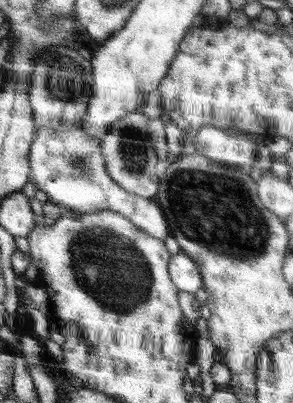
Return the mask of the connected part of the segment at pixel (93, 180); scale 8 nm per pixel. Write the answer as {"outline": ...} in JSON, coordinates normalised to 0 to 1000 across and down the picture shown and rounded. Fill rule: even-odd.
{"outline":[[[137,318],[123,345],[106,352],[99,417],[99,444],[116,449],[133,484],[150,496],[208,509],[239,526],[399,524],[519,588],[556,596],[577,583],[560,531],[536,501],[410,464],[382,437],[369,434],[345,347],[287,335],[273,318],[239,325]]]}

